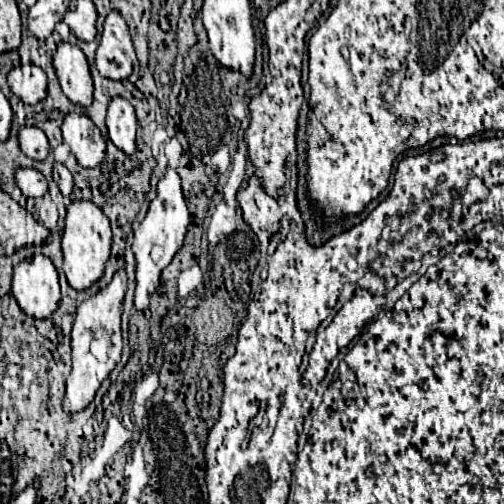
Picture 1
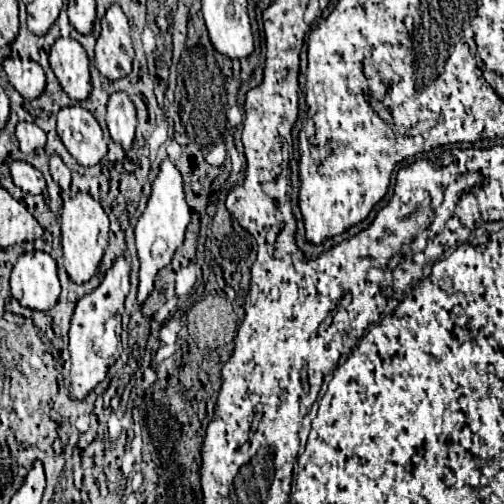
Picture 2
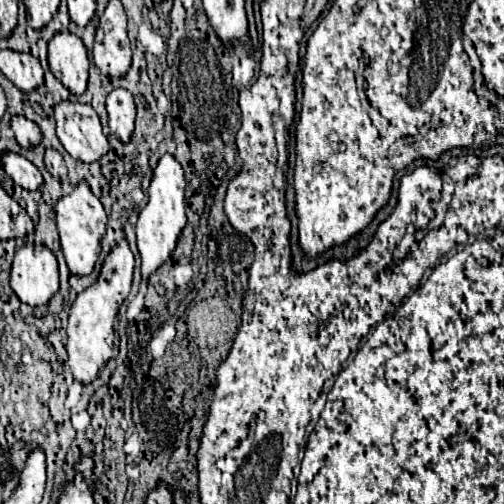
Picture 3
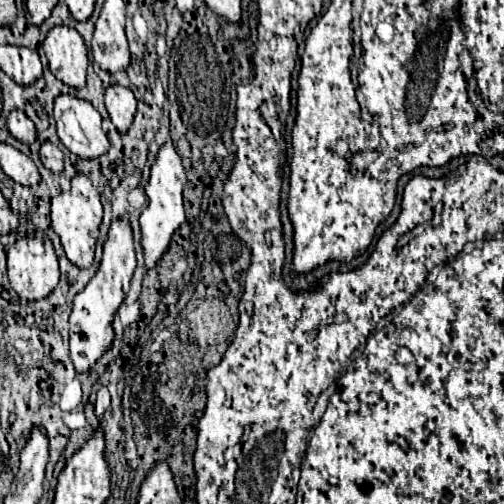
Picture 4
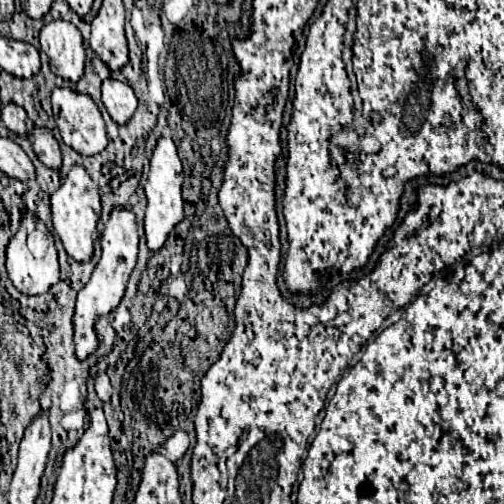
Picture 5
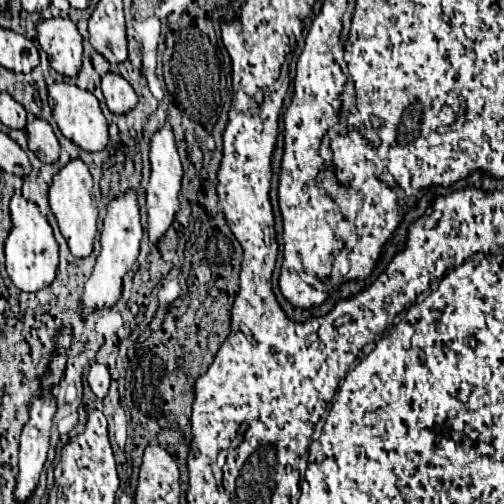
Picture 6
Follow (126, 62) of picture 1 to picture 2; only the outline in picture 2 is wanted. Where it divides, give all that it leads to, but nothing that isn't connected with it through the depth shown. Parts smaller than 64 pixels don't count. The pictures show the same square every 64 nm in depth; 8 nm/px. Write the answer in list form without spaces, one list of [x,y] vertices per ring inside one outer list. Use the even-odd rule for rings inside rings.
[[[112,4],[102,18],[102,32],[96,42],[96,68],[108,80],[120,80],[132,72],[134,48],[128,18],[118,4]]]

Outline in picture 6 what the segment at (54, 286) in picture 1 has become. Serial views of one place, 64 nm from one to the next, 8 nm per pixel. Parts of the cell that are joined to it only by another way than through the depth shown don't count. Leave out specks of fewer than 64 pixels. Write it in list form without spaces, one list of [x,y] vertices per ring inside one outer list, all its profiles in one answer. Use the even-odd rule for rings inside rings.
[[[16,192],[10,200],[10,214],[14,220],[14,228],[6,240],[6,272],[14,286],[18,286],[20,290],[38,292],[56,278],[58,242],[52,234],[48,220],[40,214],[38,206],[24,200],[20,192]]]

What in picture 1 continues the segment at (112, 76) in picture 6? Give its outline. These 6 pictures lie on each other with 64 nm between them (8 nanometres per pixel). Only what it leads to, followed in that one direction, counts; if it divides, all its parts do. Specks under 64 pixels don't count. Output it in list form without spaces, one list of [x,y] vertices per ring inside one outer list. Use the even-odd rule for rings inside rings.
[[[114,98],[108,106],[108,116],[106,116],[106,126],[108,126],[108,136],[114,142],[118,150],[124,154],[136,152],[136,114],[134,108],[128,100],[124,98]]]

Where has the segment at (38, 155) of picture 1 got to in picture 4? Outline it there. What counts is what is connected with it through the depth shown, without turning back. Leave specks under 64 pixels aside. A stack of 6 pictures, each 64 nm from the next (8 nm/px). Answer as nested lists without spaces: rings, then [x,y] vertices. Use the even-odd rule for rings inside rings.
[[[20,110],[10,112],[10,116],[8,116],[6,122],[8,122],[10,134],[16,140],[20,140],[24,144],[32,144],[36,140],[36,136],[38,136],[36,134],[36,126],[32,124],[32,120],[28,120],[28,116],[24,112],[20,112]]]

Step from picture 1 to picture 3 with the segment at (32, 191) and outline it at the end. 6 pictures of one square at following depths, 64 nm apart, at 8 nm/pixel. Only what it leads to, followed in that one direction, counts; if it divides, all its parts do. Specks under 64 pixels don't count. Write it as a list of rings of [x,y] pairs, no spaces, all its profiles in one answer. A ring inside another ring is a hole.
[[[4,152],[2,160],[4,160],[4,170],[14,180],[14,184],[22,186],[24,190],[40,190],[42,188],[42,184],[44,184],[42,174],[30,160],[26,160],[14,152]]]

